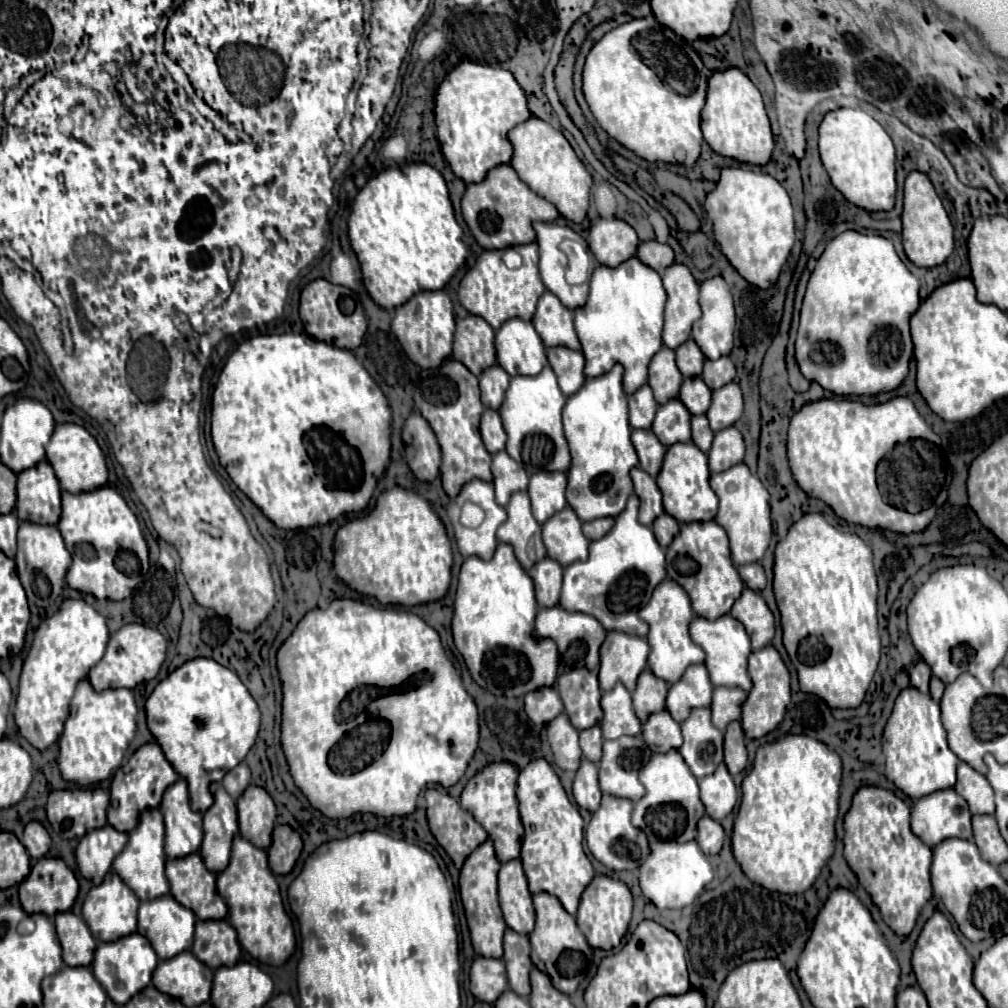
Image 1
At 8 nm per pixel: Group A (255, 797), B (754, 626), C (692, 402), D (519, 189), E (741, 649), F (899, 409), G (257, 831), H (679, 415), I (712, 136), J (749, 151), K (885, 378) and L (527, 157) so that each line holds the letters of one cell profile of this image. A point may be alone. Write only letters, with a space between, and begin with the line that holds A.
A G
B
C
D
E
F
H
I J
K
L

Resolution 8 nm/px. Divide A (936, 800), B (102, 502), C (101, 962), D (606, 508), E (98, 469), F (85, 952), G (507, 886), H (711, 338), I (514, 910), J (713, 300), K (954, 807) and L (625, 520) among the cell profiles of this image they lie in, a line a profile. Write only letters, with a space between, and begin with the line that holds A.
A K
B
C
D
E
F
G I
H J
L

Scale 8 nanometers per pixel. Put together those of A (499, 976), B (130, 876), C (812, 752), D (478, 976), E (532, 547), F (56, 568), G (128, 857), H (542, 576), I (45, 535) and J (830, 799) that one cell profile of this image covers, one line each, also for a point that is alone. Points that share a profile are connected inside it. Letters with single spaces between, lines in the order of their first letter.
A D
B G
C J
E
F I
H

